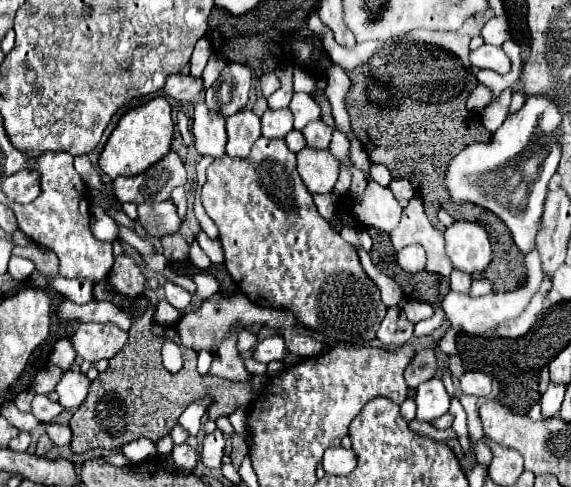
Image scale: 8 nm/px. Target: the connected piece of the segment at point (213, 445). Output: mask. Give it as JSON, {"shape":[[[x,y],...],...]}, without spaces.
{"shape":[[[216,429],[214,433],[204,437],[202,451],[200,451],[200,463],[208,469],[220,469],[222,457],[224,457],[224,437]]]}

